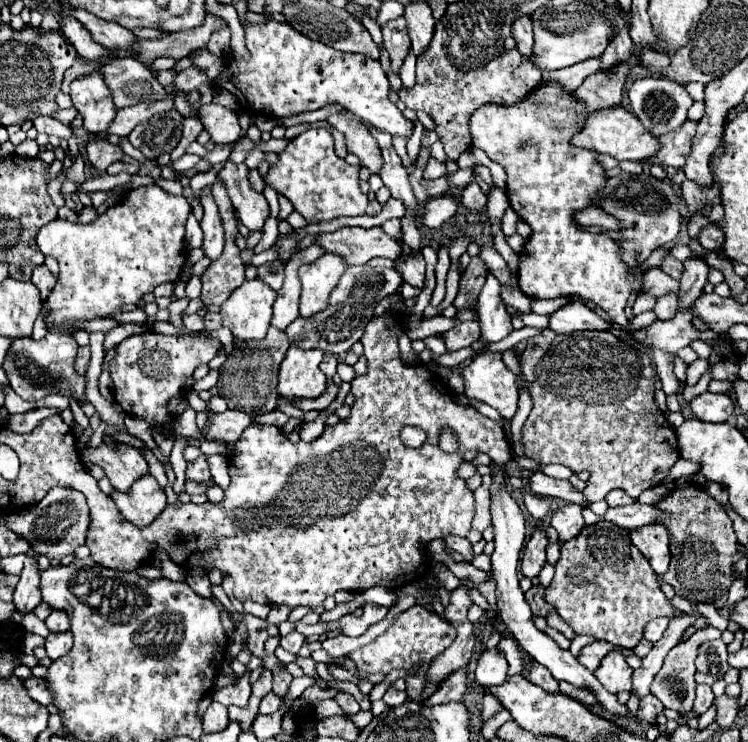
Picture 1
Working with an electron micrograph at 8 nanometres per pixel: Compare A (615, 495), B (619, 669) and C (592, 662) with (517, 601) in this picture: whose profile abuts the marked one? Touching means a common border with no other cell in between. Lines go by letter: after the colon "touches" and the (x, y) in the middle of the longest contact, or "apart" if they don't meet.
A: apart
B: touches (602, 685)
C: touches (583, 665)

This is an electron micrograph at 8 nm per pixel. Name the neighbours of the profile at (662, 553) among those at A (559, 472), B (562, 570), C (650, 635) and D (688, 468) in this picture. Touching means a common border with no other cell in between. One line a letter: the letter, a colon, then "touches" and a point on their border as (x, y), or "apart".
A: apart
B: touches (641, 553)
C: apart
D: apart

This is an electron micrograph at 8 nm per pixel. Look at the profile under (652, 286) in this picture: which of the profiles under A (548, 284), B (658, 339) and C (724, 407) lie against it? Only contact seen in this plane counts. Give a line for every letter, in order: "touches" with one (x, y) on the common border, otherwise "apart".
A: touches (641, 282)
B: apart
C: apart

